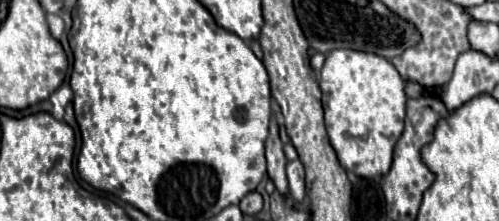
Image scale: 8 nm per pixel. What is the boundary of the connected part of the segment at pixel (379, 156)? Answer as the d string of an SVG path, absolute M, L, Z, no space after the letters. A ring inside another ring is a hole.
M335 49L327 55L321 69L319 87L323 91L323 109L329 141L339 157L339 163L365 179L383 177L391 169L393 147L403 133L405 121L405 81L399 71L385 59L373 53L353 49Z

